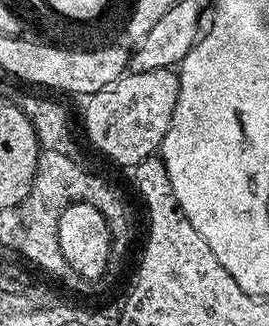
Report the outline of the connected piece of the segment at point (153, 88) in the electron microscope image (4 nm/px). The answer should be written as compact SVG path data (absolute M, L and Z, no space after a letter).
M173 68L148 71L132 71L121 77L117 83L96 92L87 98L84 125L91 143L116 164L133 169L140 161L155 154L162 146L179 99L179 74Z

